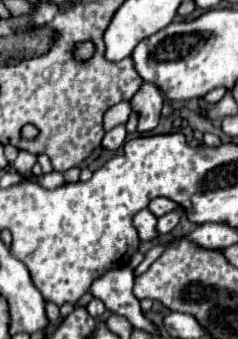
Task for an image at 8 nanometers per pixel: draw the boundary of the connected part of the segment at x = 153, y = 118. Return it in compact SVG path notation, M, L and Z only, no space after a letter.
M145 82L139 92L131 98L131 108L139 112L139 132L149 132L157 126L161 118L161 106L163 106L163 96L155 84Z

